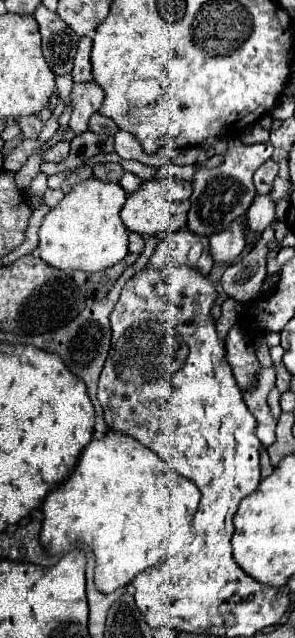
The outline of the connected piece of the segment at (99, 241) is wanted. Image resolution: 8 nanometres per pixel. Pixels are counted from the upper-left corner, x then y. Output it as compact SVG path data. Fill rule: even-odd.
M88 178L76 184L56 208L52 208L40 226L40 258L64 272L100 272L118 264L128 254L128 230L120 218L120 208L126 202L126 192L120 184L98 182Z

